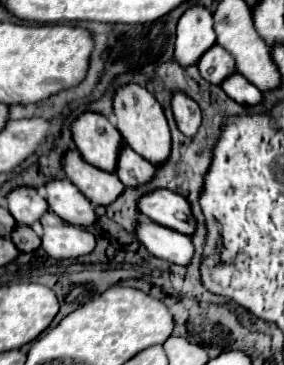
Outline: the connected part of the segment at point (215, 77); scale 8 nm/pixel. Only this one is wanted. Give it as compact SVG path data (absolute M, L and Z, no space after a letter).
M220 45L210 47L206 51L206 55L200 57L198 69L200 69L200 75L208 83L214 83L214 85L222 85L224 79L228 79L232 73L236 73L234 57L226 49L222 49Z

